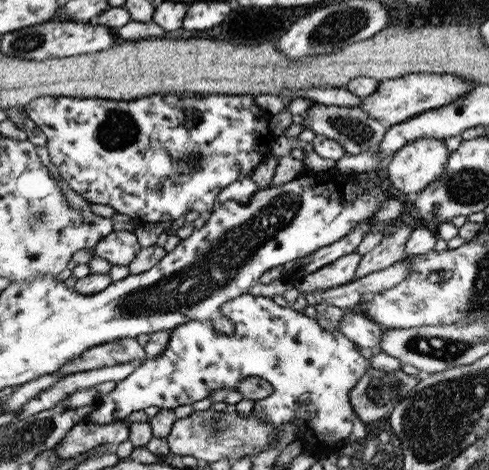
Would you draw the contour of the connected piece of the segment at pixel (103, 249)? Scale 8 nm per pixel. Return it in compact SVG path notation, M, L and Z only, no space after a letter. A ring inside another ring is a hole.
M111 231L93 248L94 253L109 265L128 266L129 261L140 249L135 235L131 231Z

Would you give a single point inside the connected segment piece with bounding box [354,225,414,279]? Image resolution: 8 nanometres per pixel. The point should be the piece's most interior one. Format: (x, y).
(390, 249)

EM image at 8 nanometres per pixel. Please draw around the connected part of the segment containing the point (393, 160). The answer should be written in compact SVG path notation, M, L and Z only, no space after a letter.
M417 138L396 150L385 164L386 173L391 183L391 192L400 198L409 199L430 182L433 182L444 170L450 153L443 141L435 138Z

